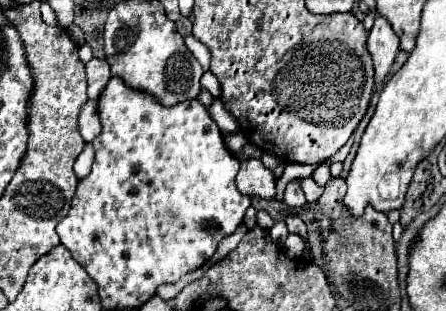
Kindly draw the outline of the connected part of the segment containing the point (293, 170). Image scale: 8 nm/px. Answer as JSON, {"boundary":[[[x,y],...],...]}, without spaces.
{"boundary":[[[287,162],[283,175],[277,179],[277,183],[276,183],[277,200],[281,202],[283,201],[284,190],[290,181],[296,178],[312,176],[313,171],[315,171],[315,169],[319,165],[320,164],[305,165],[305,164]]]}

